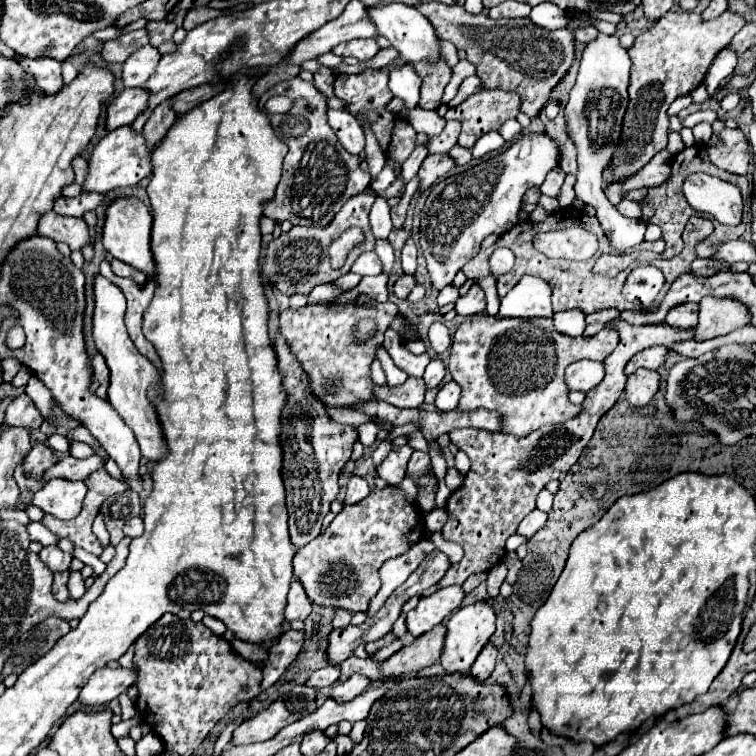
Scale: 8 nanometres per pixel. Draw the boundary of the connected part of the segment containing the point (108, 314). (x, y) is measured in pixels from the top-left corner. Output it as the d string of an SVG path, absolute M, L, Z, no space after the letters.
M99 274L95 276L93 290L95 290L93 340L111 370L111 384L107 390L107 398L109 398L111 406L117 410L117 414L125 420L125 424L133 430L133 434L139 442L141 454L151 462L159 462L169 454L169 448L167 448L167 442L163 436L159 414L155 410L155 402L151 402L147 396L149 388L159 380L159 372L143 354L139 354L139 350L135 348L133 340L127 334L127 328L125 328L127 302L125 302L123 292Z

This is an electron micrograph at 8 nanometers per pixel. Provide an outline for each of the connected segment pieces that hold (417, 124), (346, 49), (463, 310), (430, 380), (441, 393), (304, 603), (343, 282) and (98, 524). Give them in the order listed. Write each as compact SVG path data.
M415 108L415 112L411 114L409 124L417 130L427 134L427 142L429 138L433 138L435 134L439 134L445 128L445 118L441 118L437 114L437 110L423 110L423 108Z
M359 38L359 40L351 40L347 44L339 44L333 48L333 54L337 56L355 56L359 60L369 60L379 52L379 46L373 38Z
M473 284L465 296L459 296L455 302L457 314L471 316L471 314L481 314L485 310L485 294L479 284Z
M433 358L423 374L423 380L427 384L427 388L435 388L443 382L443 376L445 376L445 364L439 360L439 358Z
M449 380L449 382L441 384L439 390L437 390L437 396L435 396L437 410L441 410L441 412L455 410L457 402L459 402L459 394L461 394L461 386L455 380Z
M295 578L291 582L291 590L287 596L287 606L285 606L285 618L287 620L305 620L311 612L311 600L305 594L303 584Z
M349 272L349 274L345 274L345 276L341 276L339 280L333 280L331 284L335 286L335 288L339 288L339 290L351 290L351 288L355 288L357 284L359 284L359 280L361 280L361 276L357 276L357 274L353 274L353 272Z
M99 512L93 522L92 526L93 533L97 536L98 540L101 542L101 545L106 547L110 542L110 535L106 529L104 523L104 517L101 512Z

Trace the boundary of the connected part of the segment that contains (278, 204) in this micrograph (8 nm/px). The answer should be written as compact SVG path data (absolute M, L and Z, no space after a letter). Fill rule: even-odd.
M301 78L279 82L265 92L259 100L259 108L263 108L265 100L275 94L293 100L287 114L269 114L275 134L289 144L289 152L283 162L283 178L275 190L275 198L263 204L263 212L279 222L289 218L293 224L323 228L353 194L359 194L369 186L369 166L361 156L349 154L339 144L339 138L327 122L327 96L321 94L313 82L303 82Z

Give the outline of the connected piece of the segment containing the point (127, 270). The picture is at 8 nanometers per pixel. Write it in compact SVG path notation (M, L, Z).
M111 260L111 268L113 268L113 272L115 272L117 276L131 278L131 280L135 280L135 282L139 282L139 284L141 284L141 282L147 282L147 276L145 276L143 272L131 268L129 264L125 264L125 262L121 262L121 260Z

